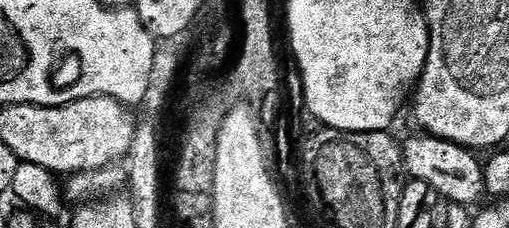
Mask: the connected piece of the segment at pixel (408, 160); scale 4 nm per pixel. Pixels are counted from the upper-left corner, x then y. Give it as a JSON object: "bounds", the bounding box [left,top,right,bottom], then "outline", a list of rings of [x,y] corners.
{"bounds":[402,134,485,206],"outline":[[[418,134],[402,143],[403,167],[410,179],[423,181],[438,197],[447,198],[448,203],[468,206],[485,194],[484,167],[470,149],[463,148],[451,140],[437,139],[430,134]]]}

